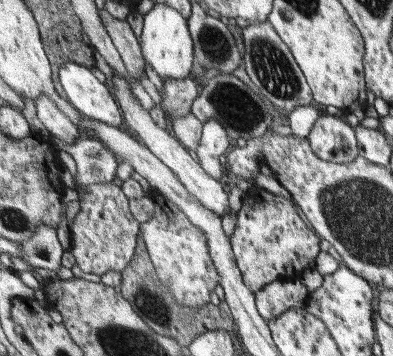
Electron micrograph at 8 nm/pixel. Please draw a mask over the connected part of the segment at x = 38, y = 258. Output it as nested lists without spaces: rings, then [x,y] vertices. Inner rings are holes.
[[[40,225],[35,235],[21,242],[23,261],[35,268],[58,272],[63,259],[63,245],[59,243],[54,227]]]

